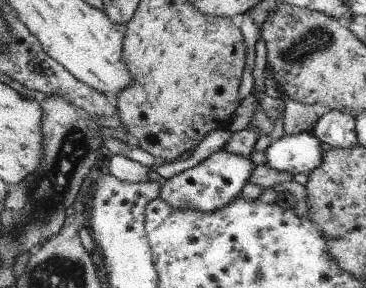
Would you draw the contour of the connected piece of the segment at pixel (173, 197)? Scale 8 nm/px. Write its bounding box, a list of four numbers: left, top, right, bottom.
[159,149,255,211]

